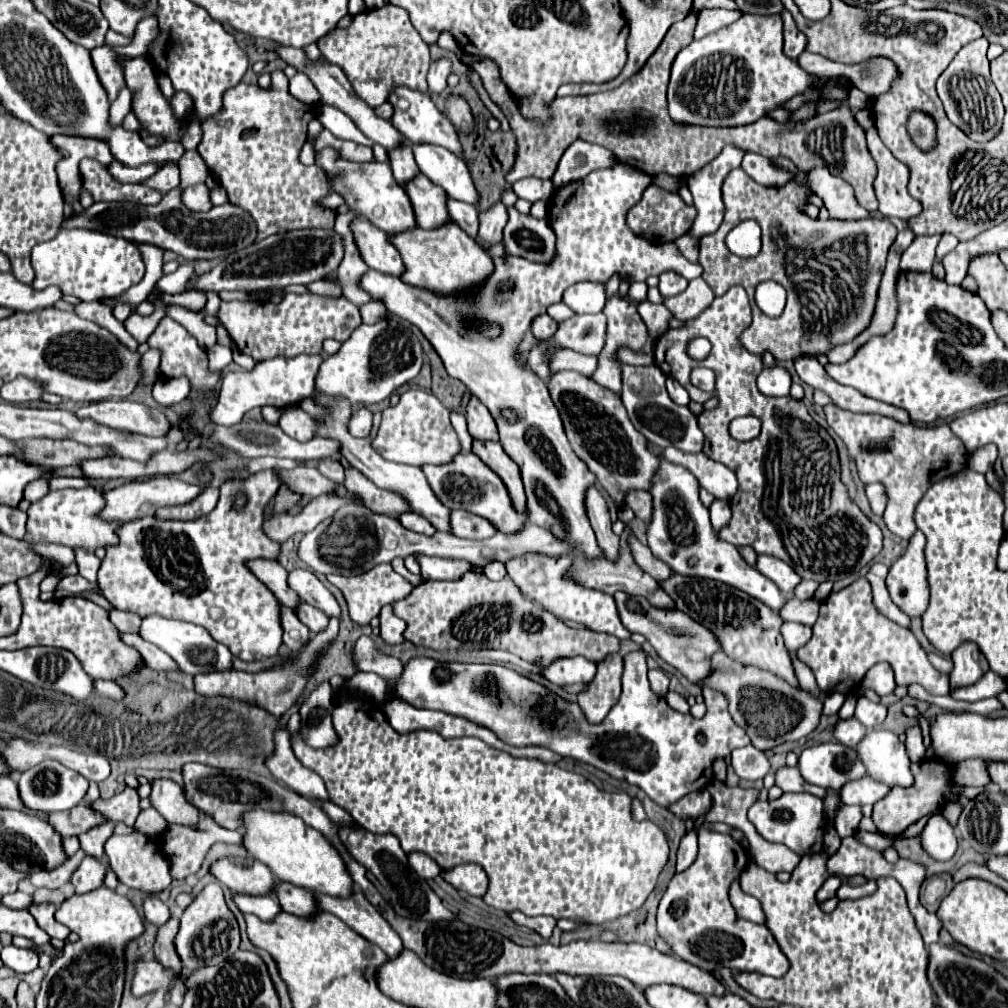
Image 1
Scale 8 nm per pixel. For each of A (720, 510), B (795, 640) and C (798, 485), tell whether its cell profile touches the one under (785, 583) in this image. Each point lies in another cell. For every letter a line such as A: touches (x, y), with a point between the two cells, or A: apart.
A: apart
B: apart
C: touches (785, 563)

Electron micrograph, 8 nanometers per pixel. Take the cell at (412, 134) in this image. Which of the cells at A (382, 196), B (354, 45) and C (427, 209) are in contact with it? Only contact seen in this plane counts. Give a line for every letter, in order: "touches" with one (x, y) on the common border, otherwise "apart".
A: apart
B: touches (405, 85)
C: apart

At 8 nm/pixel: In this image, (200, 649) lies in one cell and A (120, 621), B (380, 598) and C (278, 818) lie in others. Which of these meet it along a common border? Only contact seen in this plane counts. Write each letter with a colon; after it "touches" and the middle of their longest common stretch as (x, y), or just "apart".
A: touches (140, 625)
B: apart
C: apart

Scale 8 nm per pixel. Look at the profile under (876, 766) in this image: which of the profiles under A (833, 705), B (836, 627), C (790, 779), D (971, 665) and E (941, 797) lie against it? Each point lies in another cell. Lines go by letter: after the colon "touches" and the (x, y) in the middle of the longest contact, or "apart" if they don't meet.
A: apart
B: apart
C: apart
D: apart
E: touches (911, 784)

